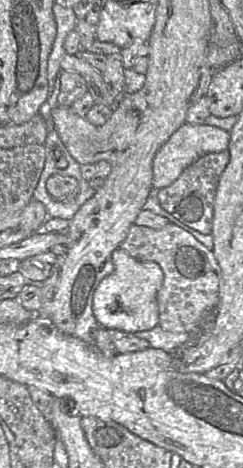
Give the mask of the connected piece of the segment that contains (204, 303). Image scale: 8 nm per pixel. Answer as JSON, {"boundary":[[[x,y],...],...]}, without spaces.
{"boundary":[[[168,222],[162,229],[156,230],[133,224],[119,249],[136,260],[155,262],[163,272],[163,282],[157,293],[159,326],[168,332],[193,333],[202,317],[215,307],[219,298],[221,269],[212,250],[200,243],[194,236],[178,226]]]}

